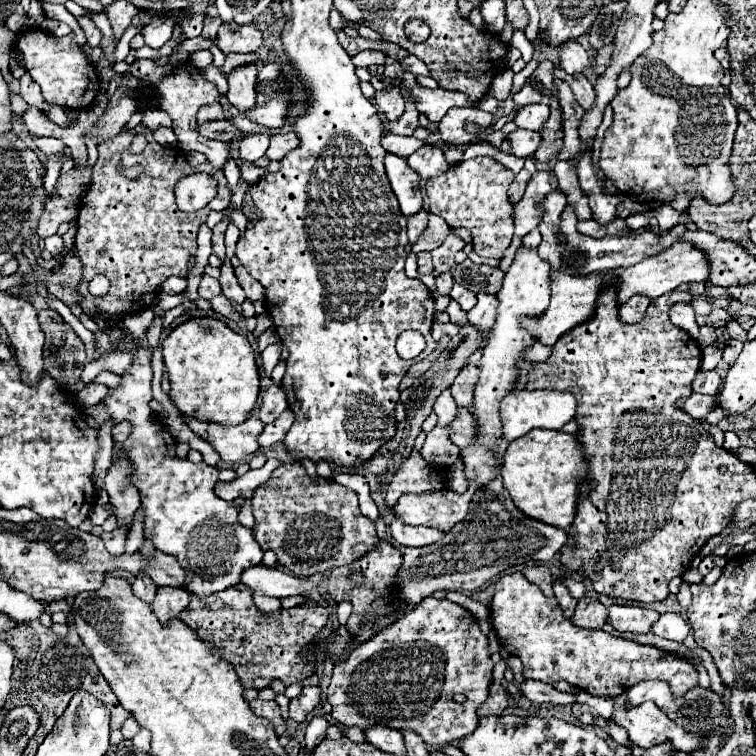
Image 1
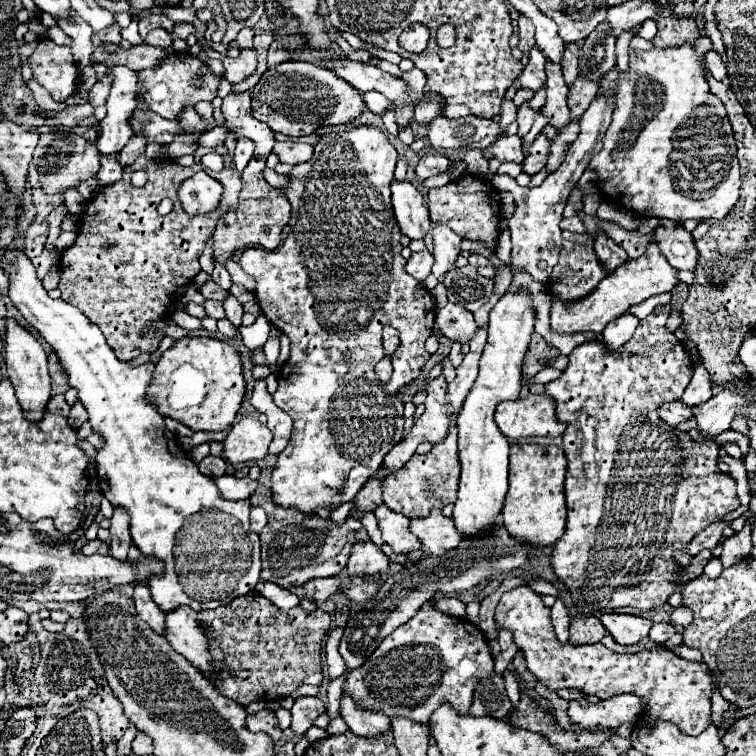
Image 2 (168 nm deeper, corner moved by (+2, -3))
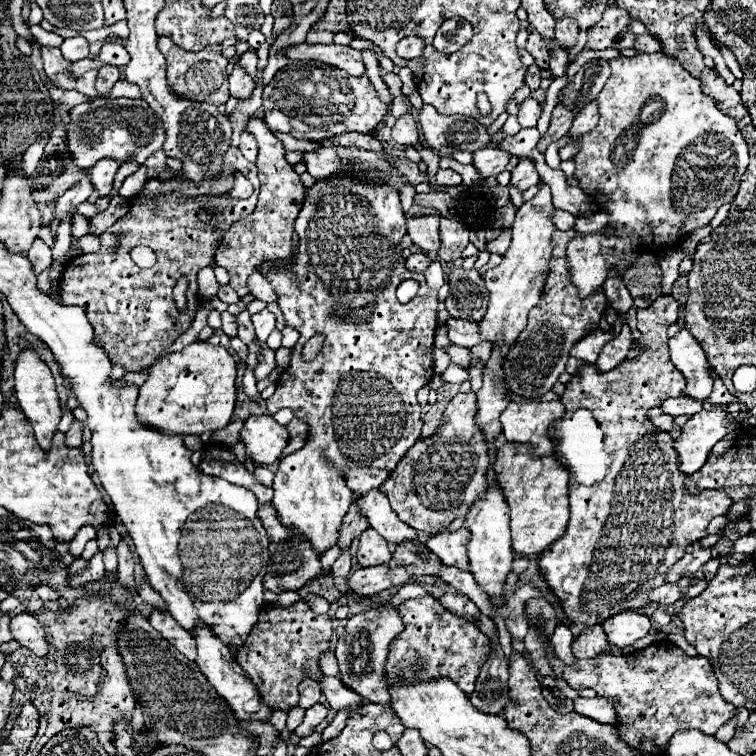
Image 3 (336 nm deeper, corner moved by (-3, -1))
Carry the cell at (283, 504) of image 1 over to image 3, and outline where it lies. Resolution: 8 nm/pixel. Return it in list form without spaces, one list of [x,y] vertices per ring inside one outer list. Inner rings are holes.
[[[262,505],[258,509],[258,517],[266,529],[266,533],[270,535],[270,561],[268,561],[268,573],[264,577],[264,589],[272,591],[272,593],[284,593],[284,591],[298,591],[306,581],[314,579],[316,575],[320,575],[322,565],[320,565],[320,557],[314,553],[314,549],[310,547],[310,543],[306,539],[294,539],[290,535],[290,531],[286,531],[286,527],[278,521],[276,517],[276,509],[272,505]]]

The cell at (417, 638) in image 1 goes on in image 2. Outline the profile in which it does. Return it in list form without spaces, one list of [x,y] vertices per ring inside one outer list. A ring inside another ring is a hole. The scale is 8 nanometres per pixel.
[[[425,603],[417,615],[413,615],[407,623],[403,623],[403,627],[387,635],[375,649],[375,653],[359,669],[351,669],[345,673],[343,693],[347,693],[353,701],[359,701],[359,705],[375,713],[385,713],[387,717],[413,719],[429,729],[427,721],[431,717],[431,711],[443,705],[443,701],[447,701],[457,713],[467,715],[473,701],[475,685],[483,677],[489,677],[491,673],[493,673],[493,657],[485,635],[467,619],[441,613],[433,607],[433,603]]]

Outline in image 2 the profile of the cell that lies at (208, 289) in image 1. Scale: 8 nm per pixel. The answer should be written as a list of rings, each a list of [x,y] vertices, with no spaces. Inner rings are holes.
[[[205,299],[203,307],[205,307],[207,315],[209,315],[209,317],[213,317],[213,319],[223,319],[223,317],[225,317],[225,313],[223,313],[223,303],[221,303],[221,301]]]

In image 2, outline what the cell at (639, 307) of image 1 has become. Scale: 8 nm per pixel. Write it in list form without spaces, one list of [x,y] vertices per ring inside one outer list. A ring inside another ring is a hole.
[[[623,313],[621,317],[617,317],[615,321],[611,321],[605,331],[601,333],[603,341],[607,343],[607,349],[619,349],[623,343],[627,343],[629,337],[633,337],[635,329],[639,325],[639,319],[631,313]]]

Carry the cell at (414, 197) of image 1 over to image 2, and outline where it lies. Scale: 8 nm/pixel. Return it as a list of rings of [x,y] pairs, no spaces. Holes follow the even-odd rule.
[[[397,179],[391,183],[391,193],[395,219],[401,227],[401,233],[409,239],[423,239],[431,227],[423,195],[417,191],[413,183]]]

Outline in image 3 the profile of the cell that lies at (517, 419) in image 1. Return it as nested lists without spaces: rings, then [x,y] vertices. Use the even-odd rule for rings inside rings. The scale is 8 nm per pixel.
[[[510,401],[506,411],[500,415],[502,433],[510,443],[528,443],[532,445],[532,449],[542,453],[542,455],[532,455],[532,457],[546,457],[554,453],[554,441],[548,437],[548,427],[562,415],[564,415],[564,405],[560,401],[528,401],[528,403]]]

